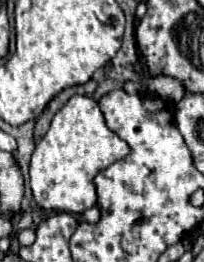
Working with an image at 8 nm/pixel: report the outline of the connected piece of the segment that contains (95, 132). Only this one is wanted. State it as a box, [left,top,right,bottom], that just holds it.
[30,95,130,213]

